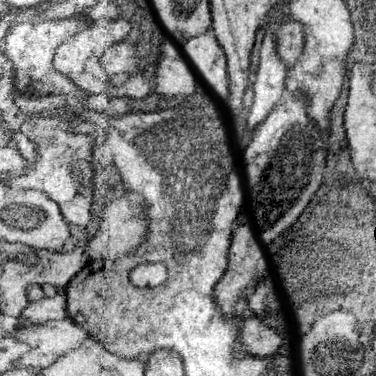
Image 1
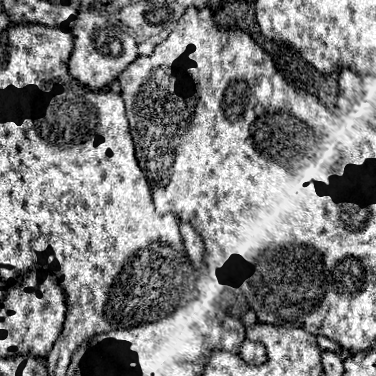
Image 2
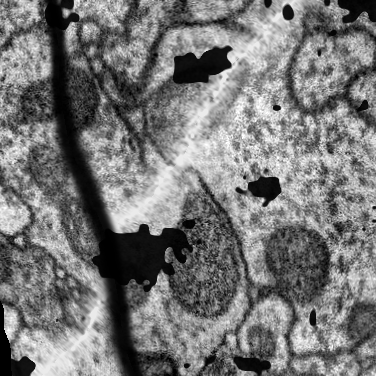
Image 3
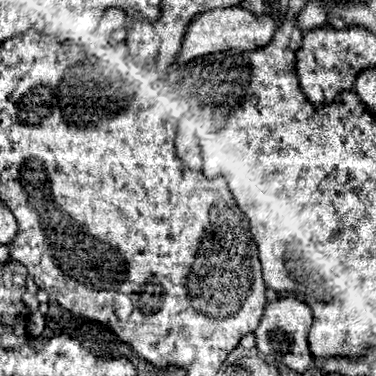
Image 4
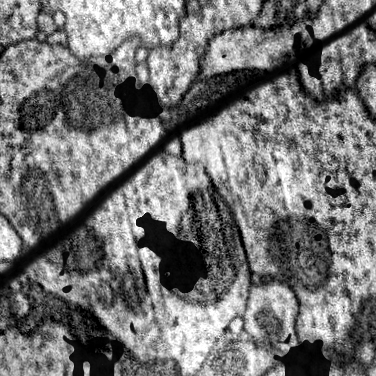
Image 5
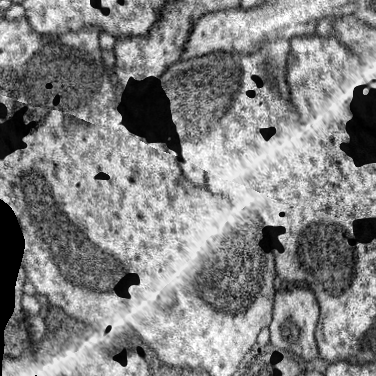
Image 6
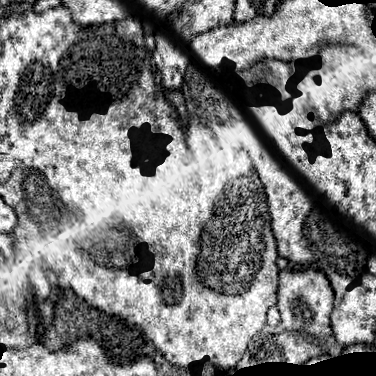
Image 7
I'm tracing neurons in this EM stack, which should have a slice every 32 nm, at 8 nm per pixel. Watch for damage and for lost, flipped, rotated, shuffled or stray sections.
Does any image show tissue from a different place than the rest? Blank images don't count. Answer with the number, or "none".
1

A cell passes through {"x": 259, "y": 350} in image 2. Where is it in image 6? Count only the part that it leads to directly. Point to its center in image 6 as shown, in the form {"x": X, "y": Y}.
{"x": 115, "y": 237}

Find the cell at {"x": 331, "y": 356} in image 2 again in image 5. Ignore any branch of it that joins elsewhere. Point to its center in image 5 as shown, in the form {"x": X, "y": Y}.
{"x": 47, "y": 25}

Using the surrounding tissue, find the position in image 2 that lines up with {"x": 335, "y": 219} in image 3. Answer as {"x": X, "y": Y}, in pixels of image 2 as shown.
{"x": 20, "y": 154}

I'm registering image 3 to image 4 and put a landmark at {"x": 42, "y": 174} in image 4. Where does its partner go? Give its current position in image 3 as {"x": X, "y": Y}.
{"x": 58, "y": 166}

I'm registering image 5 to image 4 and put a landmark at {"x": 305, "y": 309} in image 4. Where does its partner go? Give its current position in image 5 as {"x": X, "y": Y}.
{"x": 292, "y": 293}

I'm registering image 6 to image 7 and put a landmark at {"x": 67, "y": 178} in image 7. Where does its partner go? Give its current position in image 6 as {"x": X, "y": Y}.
{"x": 69, "y": 189}

